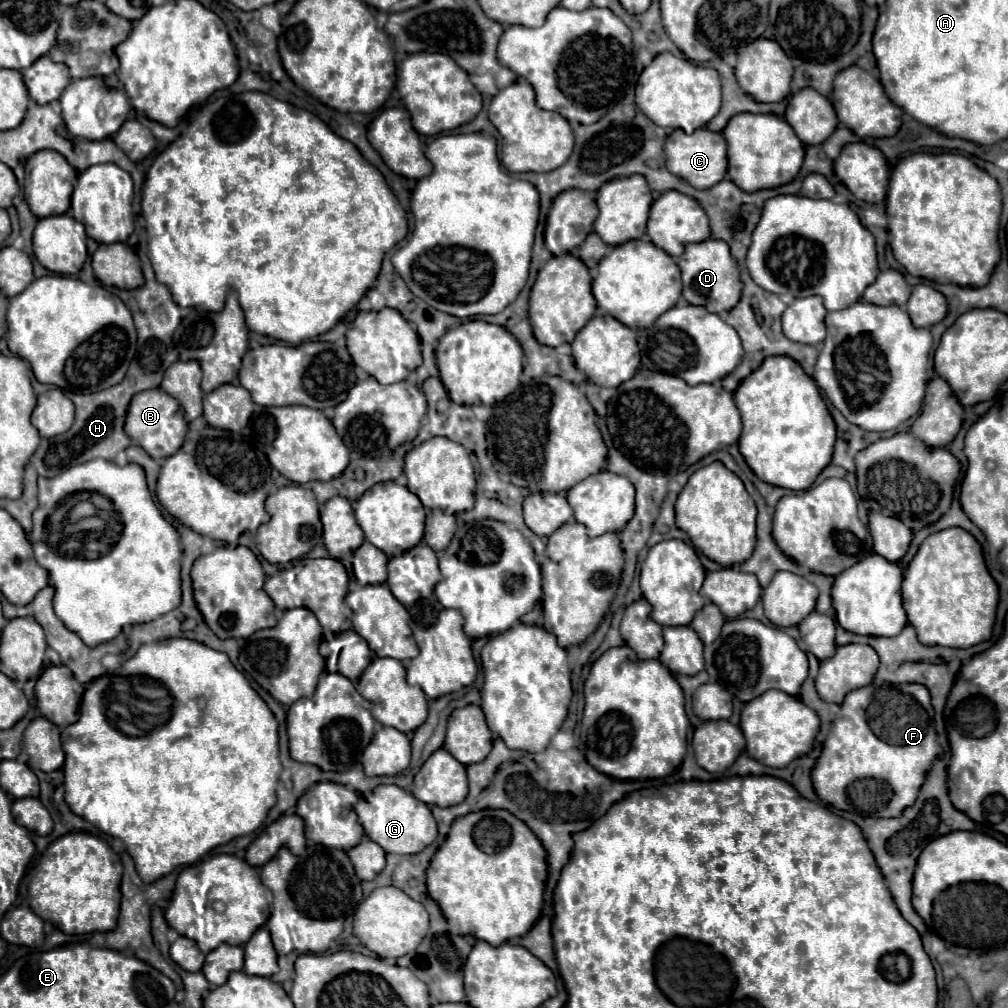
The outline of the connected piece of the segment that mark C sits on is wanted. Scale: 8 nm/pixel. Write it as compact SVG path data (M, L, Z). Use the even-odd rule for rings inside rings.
M676 129L668 135L664 143L666 153L666 167L670 173L686 179L696 189L710 189L726 175L726 141L722 133L712 133L708 129L696 129L692 135L686 135L682 129Z

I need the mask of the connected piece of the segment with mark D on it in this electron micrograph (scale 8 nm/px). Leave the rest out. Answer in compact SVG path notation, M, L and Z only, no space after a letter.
M708 239L686 245L686 251L678 257L678 267L682 271L682 285L684 285L682 297L690 305L700 305L710 313L724 313L740 301L742 281L740 281L738 263L730 255L730 249L724 241Z

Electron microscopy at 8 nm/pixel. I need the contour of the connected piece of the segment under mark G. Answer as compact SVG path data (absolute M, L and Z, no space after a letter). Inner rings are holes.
M378 785L368 795L362 795L356 803L356 815L368 839L378 843L386 853L420 853L438 835L430 807L398 785Z

